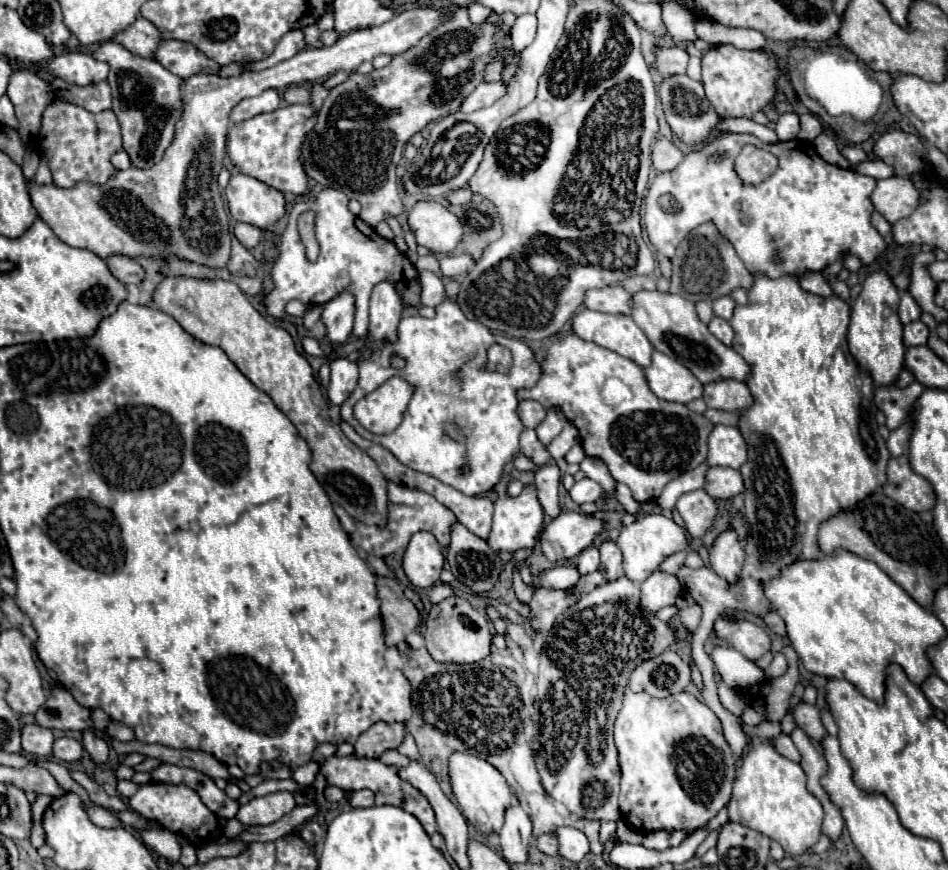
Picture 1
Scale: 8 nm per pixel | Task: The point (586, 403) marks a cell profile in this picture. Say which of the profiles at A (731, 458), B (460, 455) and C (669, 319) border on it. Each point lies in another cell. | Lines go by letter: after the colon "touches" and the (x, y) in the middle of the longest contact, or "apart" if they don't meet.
A: touches (706, 442)
B: touches (532, 386)
C: apart

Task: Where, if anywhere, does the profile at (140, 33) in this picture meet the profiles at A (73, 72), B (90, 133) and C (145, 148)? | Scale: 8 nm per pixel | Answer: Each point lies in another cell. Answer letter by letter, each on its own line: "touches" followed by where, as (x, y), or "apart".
A: apart
B: apart
C: touches (130, 50)

